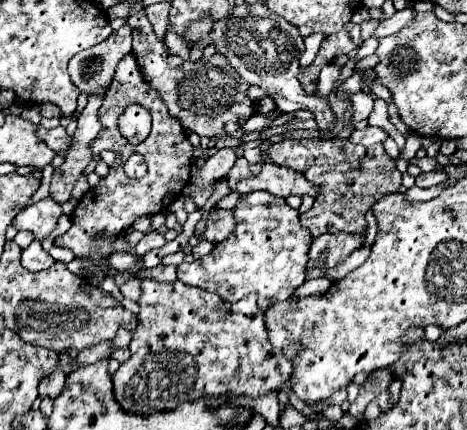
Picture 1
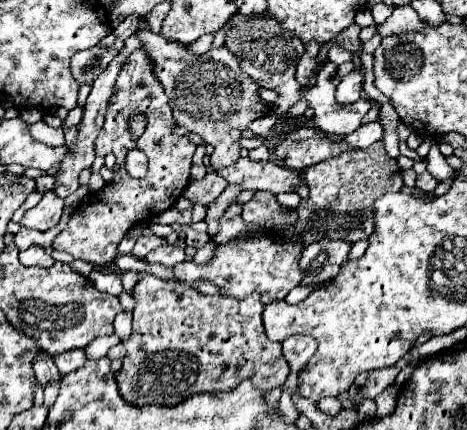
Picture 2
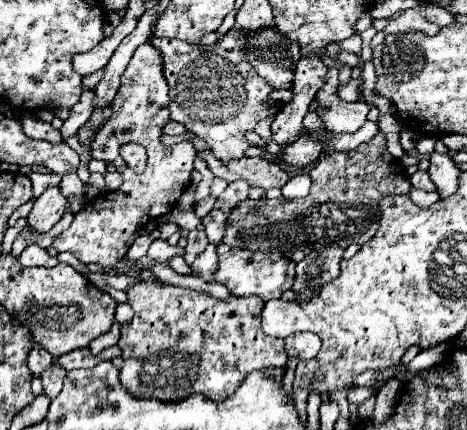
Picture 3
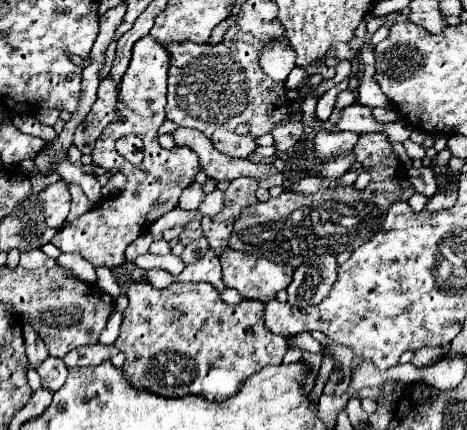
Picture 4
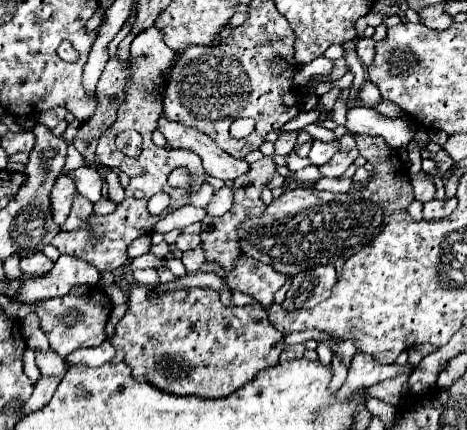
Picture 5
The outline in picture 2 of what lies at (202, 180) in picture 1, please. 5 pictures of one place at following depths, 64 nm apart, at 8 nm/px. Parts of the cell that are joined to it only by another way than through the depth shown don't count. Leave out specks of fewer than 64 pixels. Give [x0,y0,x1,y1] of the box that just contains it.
[136,16,270,172]

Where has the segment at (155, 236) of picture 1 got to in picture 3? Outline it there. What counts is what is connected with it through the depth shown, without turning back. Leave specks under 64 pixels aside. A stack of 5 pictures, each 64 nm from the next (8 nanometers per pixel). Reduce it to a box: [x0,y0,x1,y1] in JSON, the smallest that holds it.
[128,234,154,262]

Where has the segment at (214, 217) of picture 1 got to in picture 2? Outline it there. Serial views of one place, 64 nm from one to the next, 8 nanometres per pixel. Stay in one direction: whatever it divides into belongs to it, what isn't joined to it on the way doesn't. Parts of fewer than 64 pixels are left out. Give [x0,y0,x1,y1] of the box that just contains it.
[210,204,244,244]

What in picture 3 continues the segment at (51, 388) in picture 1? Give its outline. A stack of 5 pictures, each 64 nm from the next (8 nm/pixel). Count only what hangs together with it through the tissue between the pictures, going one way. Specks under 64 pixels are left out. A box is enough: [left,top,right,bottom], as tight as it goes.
[28,342,54,378]

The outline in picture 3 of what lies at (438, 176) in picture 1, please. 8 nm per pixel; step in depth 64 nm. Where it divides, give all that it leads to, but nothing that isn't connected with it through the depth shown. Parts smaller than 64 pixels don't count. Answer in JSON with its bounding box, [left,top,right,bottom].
[410,170,436,192]

